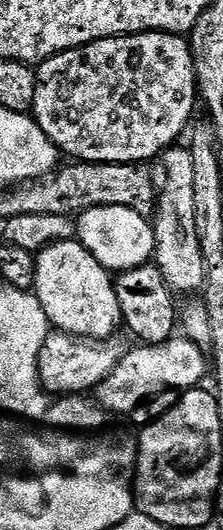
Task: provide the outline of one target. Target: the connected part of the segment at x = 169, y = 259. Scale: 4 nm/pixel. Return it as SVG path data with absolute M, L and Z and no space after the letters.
M187 146L168 148L162 156L164 183L159 184L156 196L154 230L156 254L154 262L162 277L172 286L173 292L188 297L204 286L206 265L202 257L202 245L198 235L198 217L194 217L194 161Z

